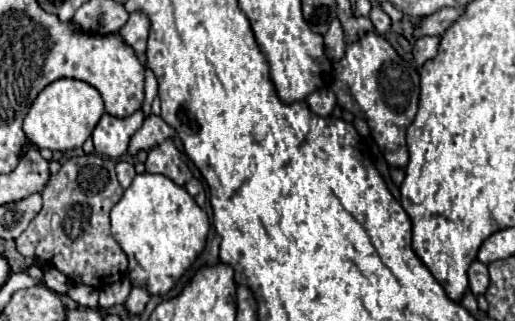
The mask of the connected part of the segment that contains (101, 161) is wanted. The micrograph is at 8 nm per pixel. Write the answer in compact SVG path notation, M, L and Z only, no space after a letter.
M84 154L66 160L60 172L52 174L44 186L44 206L16 240L18 252L56 266L74 284L92 284L92 288L100 290L118 282L126 276L128 258L110 234L110 210L122 198L122 192L112 158Z

